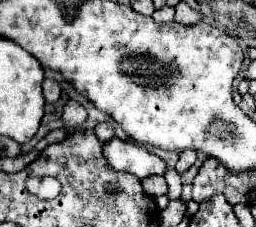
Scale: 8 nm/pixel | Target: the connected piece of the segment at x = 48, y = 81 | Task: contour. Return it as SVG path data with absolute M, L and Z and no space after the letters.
M45 78L43 80L43 96L47 102L57 102L61 94L61 86L53 80L53 78Z

